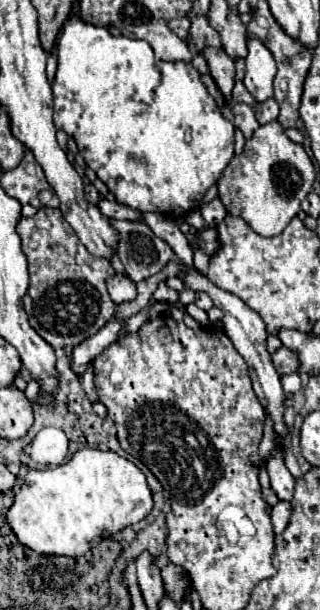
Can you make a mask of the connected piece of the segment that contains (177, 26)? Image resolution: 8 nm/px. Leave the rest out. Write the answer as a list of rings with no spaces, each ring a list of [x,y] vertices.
[[[183,16],[183,18],[173,18],[173,20],[169,22],[169,28],[171,28],[179,38],[185,38],[185,36],[187,36],[189,26],[191,26],[191,22],[189,22],[187,16]]]

